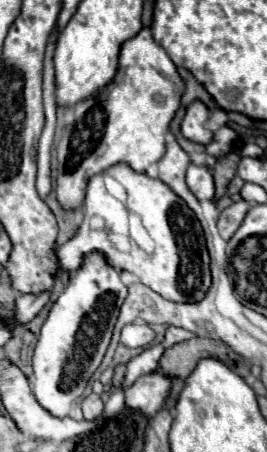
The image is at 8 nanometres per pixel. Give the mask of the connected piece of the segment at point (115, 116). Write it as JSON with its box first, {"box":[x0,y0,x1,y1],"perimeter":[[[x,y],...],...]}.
{"box":[56,28,186,208],"perimeter":[[[142,28],[134,38],[126,40],[120,48],[116,76],[96,94],[76,104],[70,134],[68,138],[64,134],[60,138],[56,178],[60,204],[64,208],[80,208],[88,178],[112,164],[126,162],[136,172],[146,172],[150,164],[158,162],[166,152],[164,136],[180,108],[184,88],[186,84],[176,72],[174,62],[166,50],[154,42],[150,28]]]}

